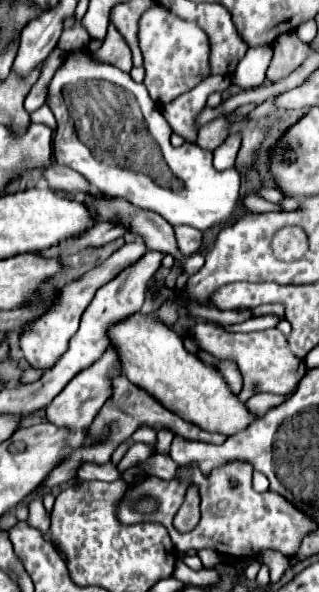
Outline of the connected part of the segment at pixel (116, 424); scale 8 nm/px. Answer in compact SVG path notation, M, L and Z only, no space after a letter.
M118 376L112 380L112 396L110 400L106 400L106 404L100 408L100 412L96 414L92 426L90 426L90 438L92 436L98 436L98 442L94 444L88 444L88 446L82 446L78 450L74 450L60 466L56 466L56 470L50 472L48 480L46 480L46 488L44 490L38 490L38 494L46 494L50 492L52 486L58 486L62 482L68 482L68 480L74 480L76 478L76 472L78 468L82 466L82 462L96 462L96 464L104 464L110 460L112 452L116 450L116 446L124 440L128 440L132 436L132 432L142 426L142 424L148 424L156 430L160 430L162 426L170 428L174 434L180 434L180 436L186 436L186 438L194 438L194 440L202 440L202 442L212 442L212 444L222 444L228 436L220 434L220 432L208 432L208 430L202 430L200 426L192 424L192 422L186 422L182 420L180 416L176 416L174 412L166 410L152 394L148 394L144 388L140 386L134 386L126 376Z

